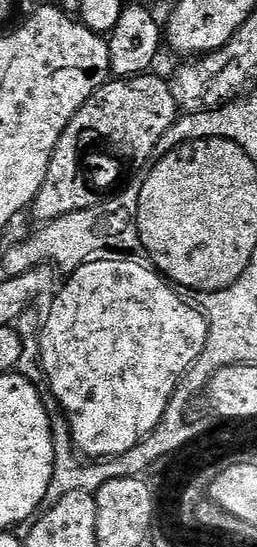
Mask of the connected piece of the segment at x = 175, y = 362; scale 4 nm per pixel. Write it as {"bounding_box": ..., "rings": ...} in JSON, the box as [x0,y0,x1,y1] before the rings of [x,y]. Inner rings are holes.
{"bounding_box":[40,257,208,460],"rings":[[[97,257],[89,260],[80,269],[67,275],[68,283],[60,290],[60,295],[52,302],[52,311],[46,314],[46,326],[40,334],[40,363],[43,377],[48,377],[48,386],[52,389],[54,397],[60,401],[60,406],[66,413],[72,414],[68,422],[72,425],[72,442],[81,455],[89,454],[92,460],[105,460],[116,458],[124,454],[128,449],[138,445],[145,435],[151,434],[152,430],[164,419],[166,408],[174,396],[174,392],[180,386],[180,381],[187,376],[189,370],[195,366],[196,361],[202,356],[202,352],[208,348],[207,334],[208,321],[199,309],[190,301],[179,298],[175,294],[167,278],[157,272],[151,265],[143,266],[132,258],[104,258]]]}

